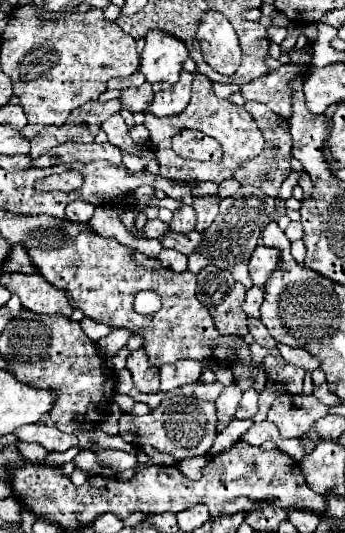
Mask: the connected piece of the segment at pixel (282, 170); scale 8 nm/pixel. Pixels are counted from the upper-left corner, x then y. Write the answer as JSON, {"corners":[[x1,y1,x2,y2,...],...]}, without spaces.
{"corners":[[247,101,245,109,253,115,255,123,259,125,263,137,265,137,265,151,255,157,253,161,249,161,247,165,243,165,233,177,241,183,241,185,253,185,257,189,261,189,265,195,269,197,277,197,279,195,279,187,281,183,287,179,291,165,291,133,287,129,287,121,283,117,275,117,275,113,271,113,271,109,267,109,267,105,263,103,255,103,255,101]]}

